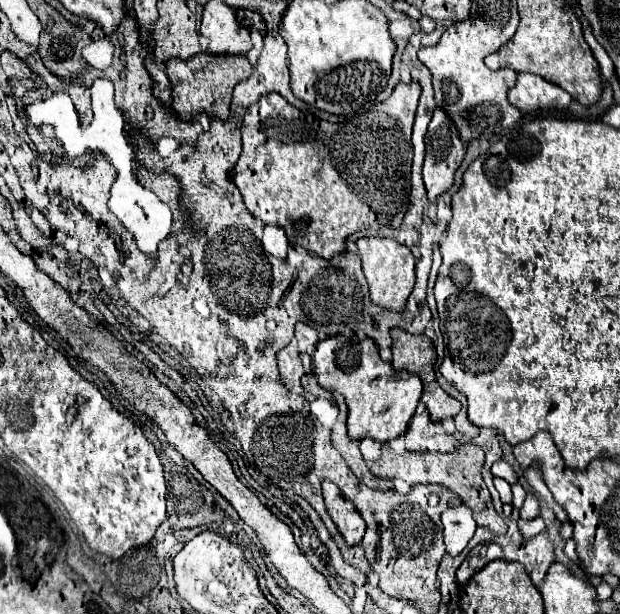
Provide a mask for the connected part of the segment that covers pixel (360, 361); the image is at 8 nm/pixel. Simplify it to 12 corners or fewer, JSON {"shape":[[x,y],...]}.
{"shape":[[372,338],[316,344],[314,374],[348,404],[348,436],[402,436],[418,374],[382,362]]}

